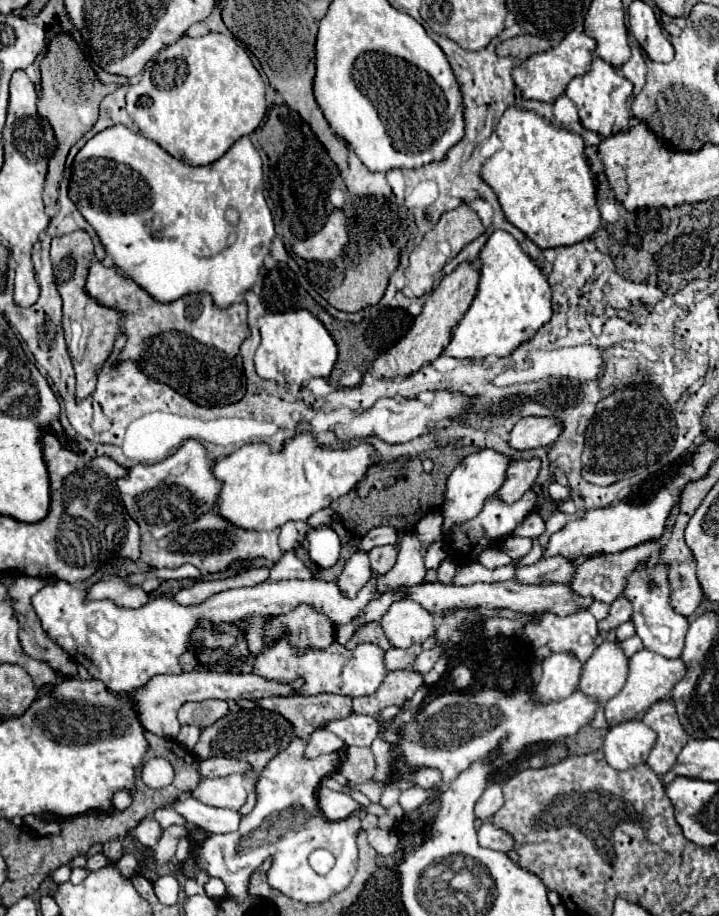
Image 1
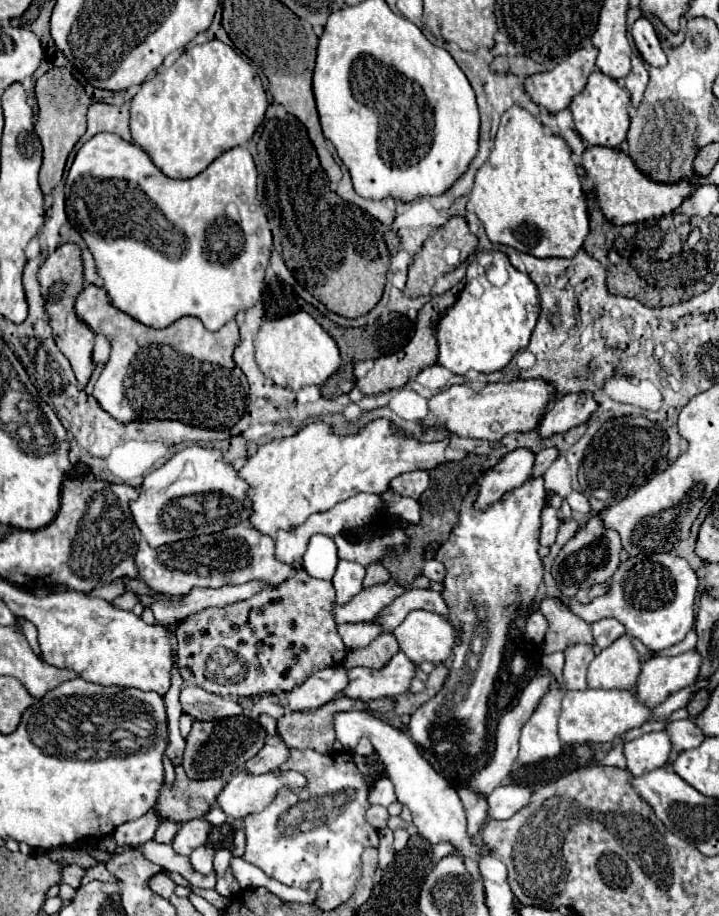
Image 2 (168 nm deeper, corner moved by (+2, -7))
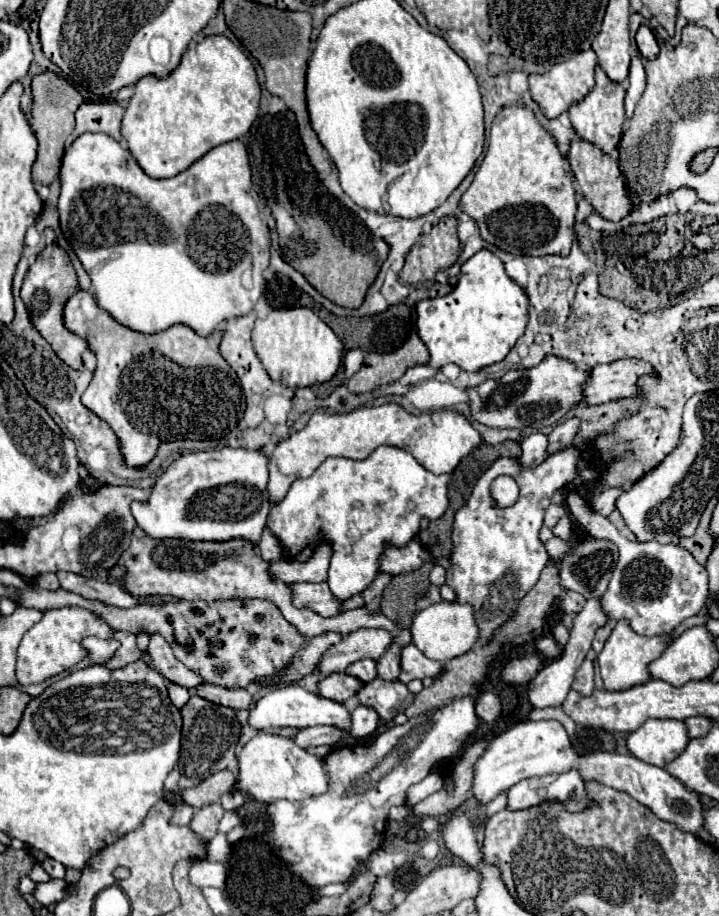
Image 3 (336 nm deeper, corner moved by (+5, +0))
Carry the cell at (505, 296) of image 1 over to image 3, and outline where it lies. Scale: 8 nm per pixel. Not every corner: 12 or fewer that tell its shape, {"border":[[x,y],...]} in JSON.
{"border":[[490,250],[416,304],[430,366],[502,362],[528,296]]}

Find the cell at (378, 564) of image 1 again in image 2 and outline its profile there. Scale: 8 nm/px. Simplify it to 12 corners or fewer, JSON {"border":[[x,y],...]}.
{"border":[[381,563],[367,567],[363,587],[387,583],[389,571]]}

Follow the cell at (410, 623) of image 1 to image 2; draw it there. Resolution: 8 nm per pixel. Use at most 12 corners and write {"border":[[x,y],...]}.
{"border":[[413,611],[393,635],[415,663],[451,659],[461,631]]}

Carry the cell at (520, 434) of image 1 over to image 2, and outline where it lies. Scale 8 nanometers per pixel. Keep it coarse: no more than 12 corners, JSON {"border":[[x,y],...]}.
{"border":[[591,391],[563,395],[547,409],[539,433],[583,425],[599,403]]}

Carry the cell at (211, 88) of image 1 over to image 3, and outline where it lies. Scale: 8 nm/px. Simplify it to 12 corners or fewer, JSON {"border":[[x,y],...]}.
{"border":[[224,36],[136,82],[122,138],[172,178],[242,138],[260,84]]}

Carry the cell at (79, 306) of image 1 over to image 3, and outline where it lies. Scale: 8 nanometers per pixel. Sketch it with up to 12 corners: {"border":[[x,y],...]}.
{"border":[[46,246],[22,284],[36,330],[74,370],[88,342],[64,326],[78,290],[66,250]]}

